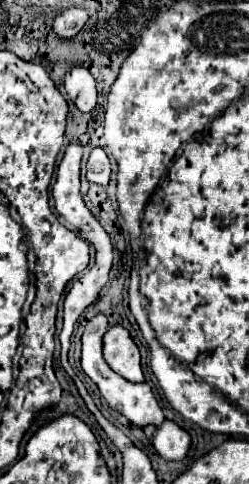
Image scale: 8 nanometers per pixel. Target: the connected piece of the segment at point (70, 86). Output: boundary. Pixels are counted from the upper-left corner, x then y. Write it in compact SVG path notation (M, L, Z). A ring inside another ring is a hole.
M71 67L65 77L65 91L71 101L87 101L83 108L92 111L97 105L96 81L85 67Z

